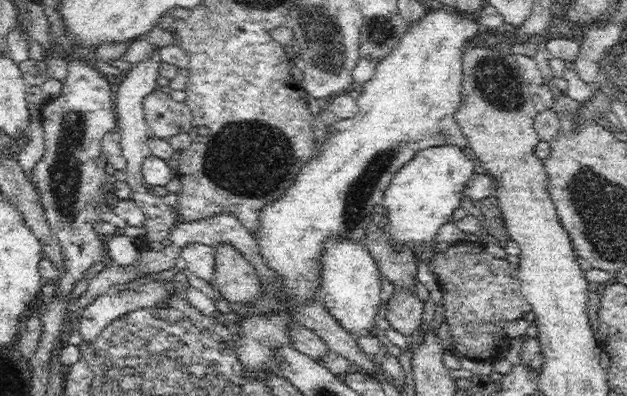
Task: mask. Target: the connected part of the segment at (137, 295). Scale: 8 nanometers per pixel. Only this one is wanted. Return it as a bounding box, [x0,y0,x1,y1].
[79,273,175,345]

